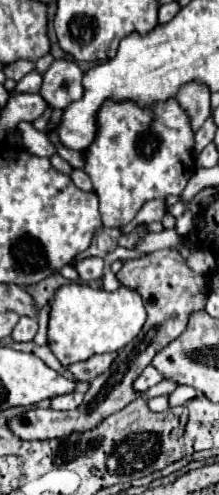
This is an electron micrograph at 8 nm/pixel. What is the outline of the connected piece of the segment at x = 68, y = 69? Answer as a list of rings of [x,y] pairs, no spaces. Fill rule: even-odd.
[[[54,61],[46,71],[46,85],[42,85],[42,97],[53,109],[64,109],[70,103],[82,99],[82,69],[74,61]]]

